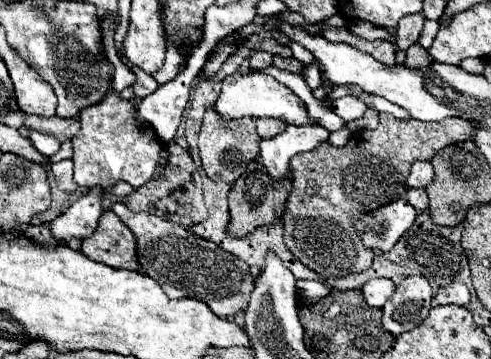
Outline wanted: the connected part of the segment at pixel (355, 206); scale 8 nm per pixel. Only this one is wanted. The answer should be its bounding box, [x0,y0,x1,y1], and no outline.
[281,113,473,281]

